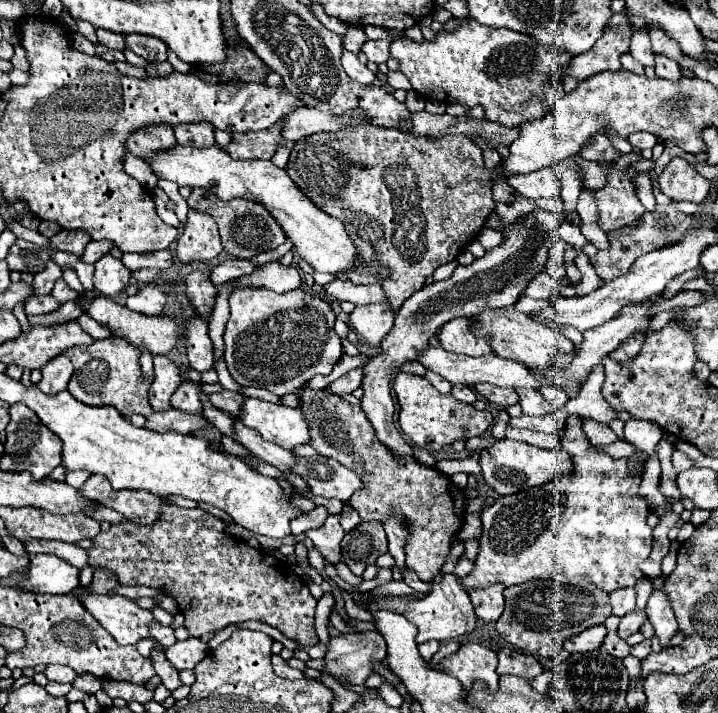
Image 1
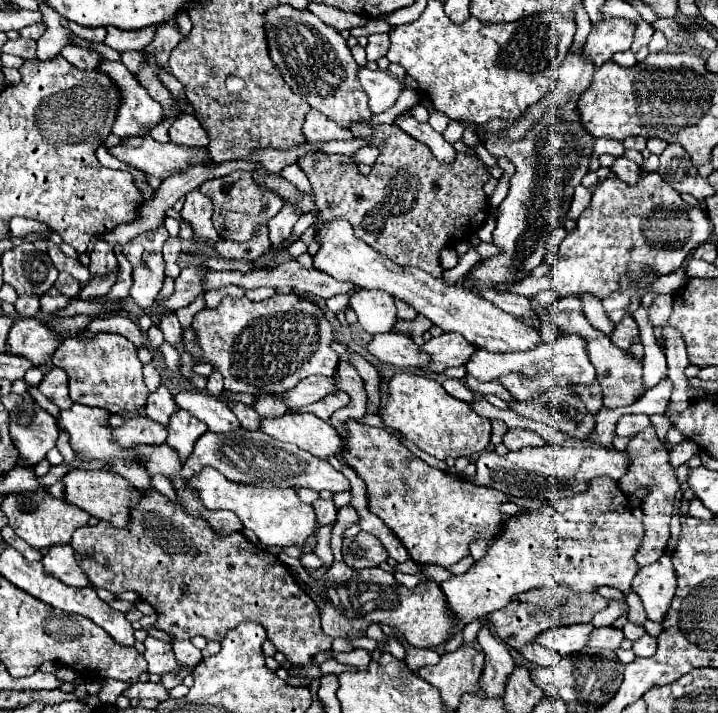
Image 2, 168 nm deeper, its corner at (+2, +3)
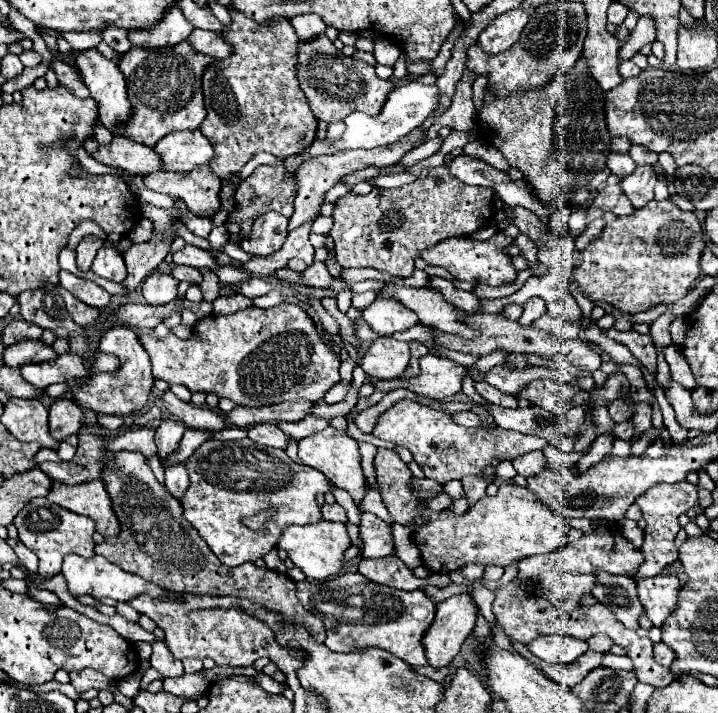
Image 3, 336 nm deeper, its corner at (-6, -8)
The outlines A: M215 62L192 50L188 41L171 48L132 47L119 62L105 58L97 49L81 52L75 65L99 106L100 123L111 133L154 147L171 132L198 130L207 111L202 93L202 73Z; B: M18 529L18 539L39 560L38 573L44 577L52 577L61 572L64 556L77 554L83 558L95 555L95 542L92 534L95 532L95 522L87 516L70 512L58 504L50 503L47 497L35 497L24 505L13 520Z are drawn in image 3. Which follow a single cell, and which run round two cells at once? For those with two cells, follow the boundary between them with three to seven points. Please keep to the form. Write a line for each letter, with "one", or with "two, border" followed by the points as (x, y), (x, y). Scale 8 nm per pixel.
A: two, border (117, 62), (117, 67), (125, 79), (127, 96), (131, 104), (131, 117), (116, 133)
B: one

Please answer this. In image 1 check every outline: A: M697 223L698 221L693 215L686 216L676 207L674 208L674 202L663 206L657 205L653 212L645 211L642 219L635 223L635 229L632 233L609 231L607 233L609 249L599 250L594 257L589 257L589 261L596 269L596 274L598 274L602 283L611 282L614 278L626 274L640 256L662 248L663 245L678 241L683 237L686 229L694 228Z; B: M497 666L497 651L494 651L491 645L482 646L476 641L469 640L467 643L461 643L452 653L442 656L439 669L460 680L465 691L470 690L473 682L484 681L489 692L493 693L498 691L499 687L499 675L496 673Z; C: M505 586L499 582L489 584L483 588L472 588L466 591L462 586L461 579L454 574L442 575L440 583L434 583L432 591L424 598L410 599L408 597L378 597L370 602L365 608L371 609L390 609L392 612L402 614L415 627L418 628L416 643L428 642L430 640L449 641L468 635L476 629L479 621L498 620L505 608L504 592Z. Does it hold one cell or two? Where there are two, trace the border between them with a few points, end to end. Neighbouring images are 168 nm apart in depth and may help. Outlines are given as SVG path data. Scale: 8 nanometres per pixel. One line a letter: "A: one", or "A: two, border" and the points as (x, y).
A: one
B: one
C: two, border (468, 591), (474, 614), (479, 620)

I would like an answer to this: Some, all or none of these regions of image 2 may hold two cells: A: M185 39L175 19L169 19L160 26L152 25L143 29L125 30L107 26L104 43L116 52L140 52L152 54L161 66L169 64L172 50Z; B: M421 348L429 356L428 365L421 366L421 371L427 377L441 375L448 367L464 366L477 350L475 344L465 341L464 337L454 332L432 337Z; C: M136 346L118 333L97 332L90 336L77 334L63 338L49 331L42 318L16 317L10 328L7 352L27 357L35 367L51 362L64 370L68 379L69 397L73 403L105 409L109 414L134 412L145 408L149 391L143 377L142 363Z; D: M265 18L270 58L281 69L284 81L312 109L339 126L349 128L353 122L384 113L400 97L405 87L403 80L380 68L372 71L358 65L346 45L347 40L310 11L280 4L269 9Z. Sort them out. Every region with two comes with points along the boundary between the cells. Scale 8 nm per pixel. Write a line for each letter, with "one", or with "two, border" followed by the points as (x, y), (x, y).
A: two, border (157, 26), (154, 39), (144, 50)
B: one
C: two, border (62, 339), (51, 355), (50, 361)
D: two, border (361, 67), (357, 71), (357, 76), (367, 96), (368, 110), (372, 115)

